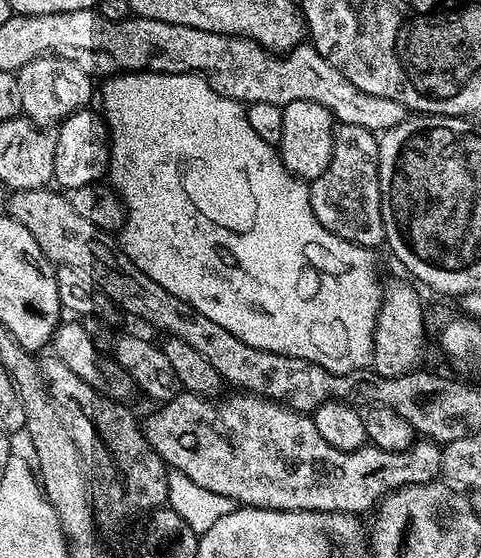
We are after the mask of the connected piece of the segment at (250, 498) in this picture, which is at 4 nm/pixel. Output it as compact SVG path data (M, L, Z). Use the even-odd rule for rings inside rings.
M178 391L175 398L164 401L158 412L153 412L143 420L143 435L149 451L154 452L158 458L172 471L179 474L187 474L191 482L211 490L215 494L223 494L223 498L231 498L238 505L247 508L270 508L271 510L283 510L284 512L344 512L346 514L362 514L369 507L380 505L381 501L391 492L397 492L407 486L419 486L420 484L432 484L441 476L441 450L442 445L434 440L424 438L414 439L413 445L407 450L388 452L372 446L366 446L354 452L335 450L335 446L327 446L325 439L315 430L315 422L312 415L304 412L296 412L293 408L286 408L284 404L277 404L273 400L264 400L261 396L252 394L233 394L237 396L225 396L222 400L207 396L196 396L194 392Z

